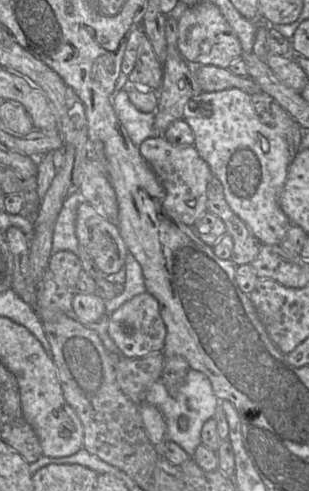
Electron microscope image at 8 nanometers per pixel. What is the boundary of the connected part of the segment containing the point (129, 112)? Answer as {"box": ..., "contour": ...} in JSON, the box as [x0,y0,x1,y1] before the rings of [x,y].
{"box":[112,90,156,147],"contour":[[[121,90],[116,94],[114,93],[112,106],[131,141],[137,147],[147,138],[156,135],[154,113],[139,111],[130,102],[126,90]]]}

